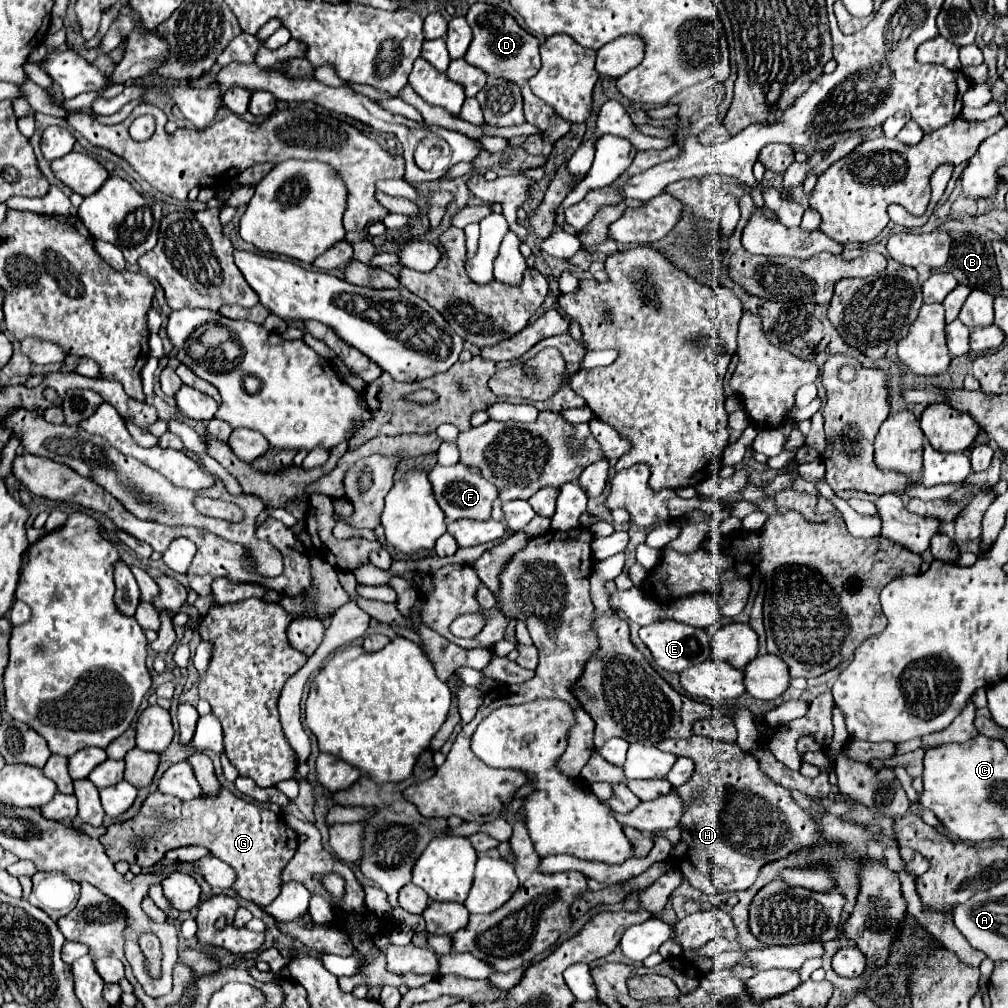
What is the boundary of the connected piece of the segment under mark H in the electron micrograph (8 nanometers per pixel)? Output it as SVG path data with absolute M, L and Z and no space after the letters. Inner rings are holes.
M693 734L685 740L667 738L659 744L659 750L687 756L695 762L695 776L685 786L675 788L675 792L691 794L689 802L693 802L693 806L687 808L681 818L685 830L681 844L671 852L671 860L683 866L681 872L691 886L705 894L713 894L713 884L711 878L703 874L711 874L709 870L713 868L727 868L733 874L727 892L745 890L755 882L763 864L809 848L819 840L817 824L809 812L795 804L791 790L769 780L769 776L759 770L757 760L741 750L739 744ZM711 862L715 862L715 866L711 866Z

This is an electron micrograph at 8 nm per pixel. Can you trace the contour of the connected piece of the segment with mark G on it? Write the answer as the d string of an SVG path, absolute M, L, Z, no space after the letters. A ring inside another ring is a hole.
M225 788L215 800L197 798L191 802L181 802L175 796L153 792L147 796L135 818L111 824L99 840L113 862L127 860L129 864L139 864L145 870L161 862L163 854L169 850L181 846L203 846L237 872L237 880L233 884L235 892L257 906L267 906L279 896L281 868L285 868L297 850L297 834L279 814L239 800Z

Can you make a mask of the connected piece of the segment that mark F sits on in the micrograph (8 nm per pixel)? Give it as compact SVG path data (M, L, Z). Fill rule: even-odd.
M461 462L455 466L435 466L429 472L429 482L433 486L433 494L435 500L439 504L439 508L445 512L447 520L455 522L461 518L471 518L471 520L489 520L491 518L491 504L497 498L497 488L493 484L489 484L483 476L479 474L471 474L467 470L467 466L463 466Z

